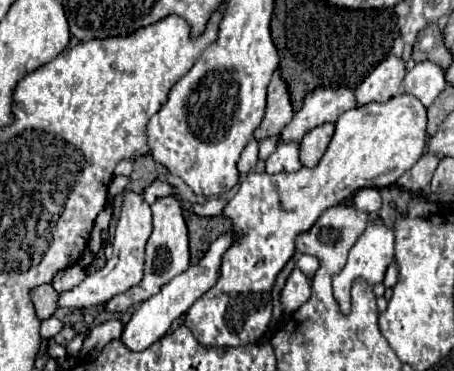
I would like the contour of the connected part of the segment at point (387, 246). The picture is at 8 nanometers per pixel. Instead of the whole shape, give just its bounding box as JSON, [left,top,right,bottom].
[339,218,395,314]

